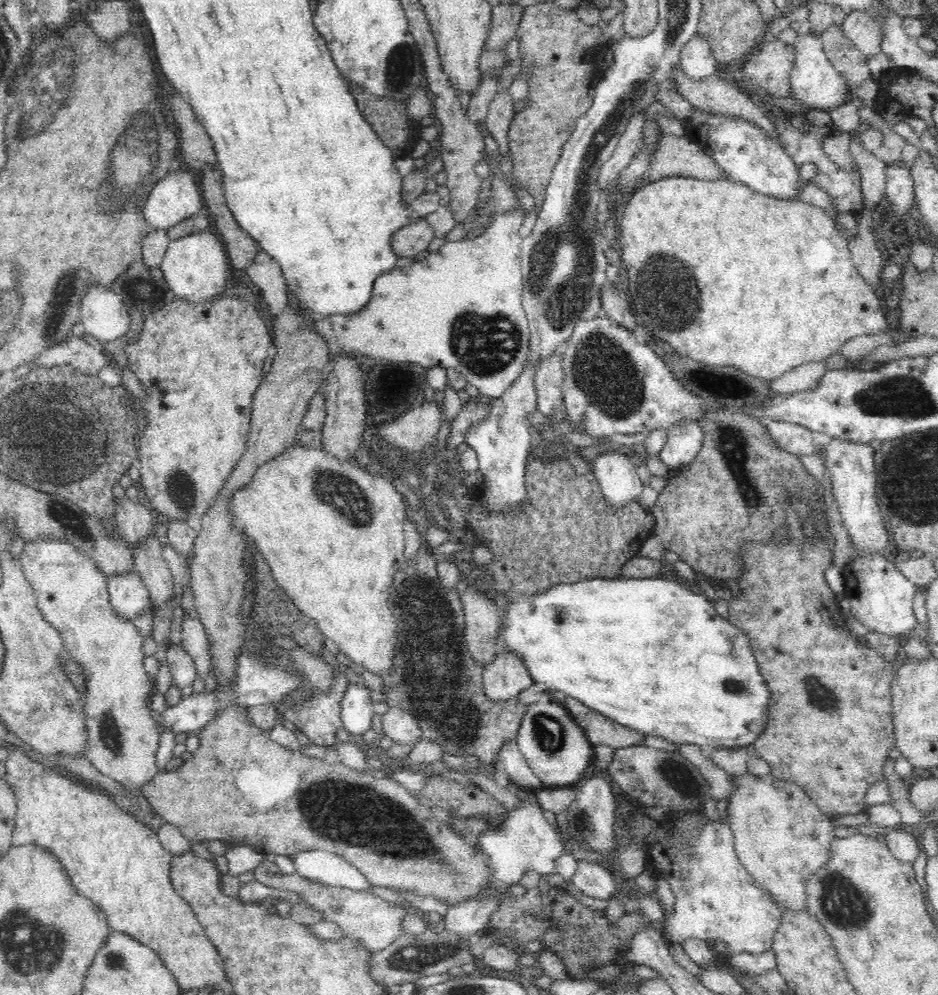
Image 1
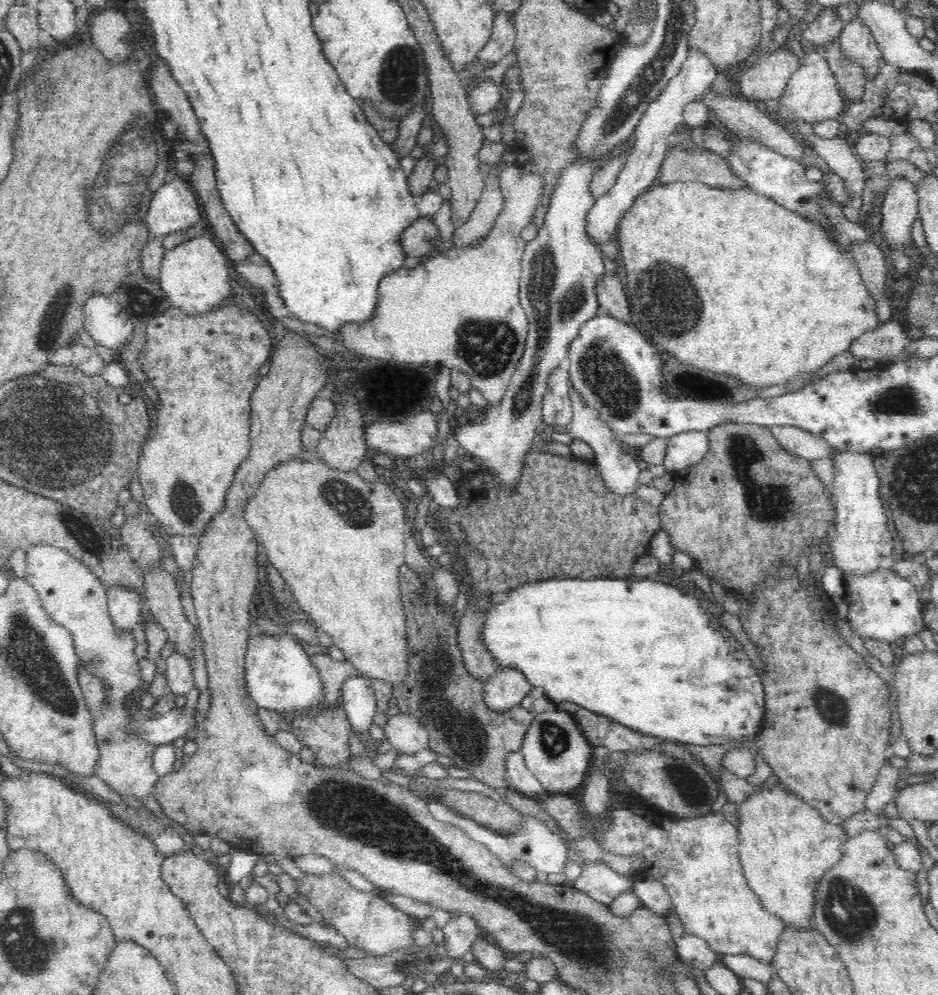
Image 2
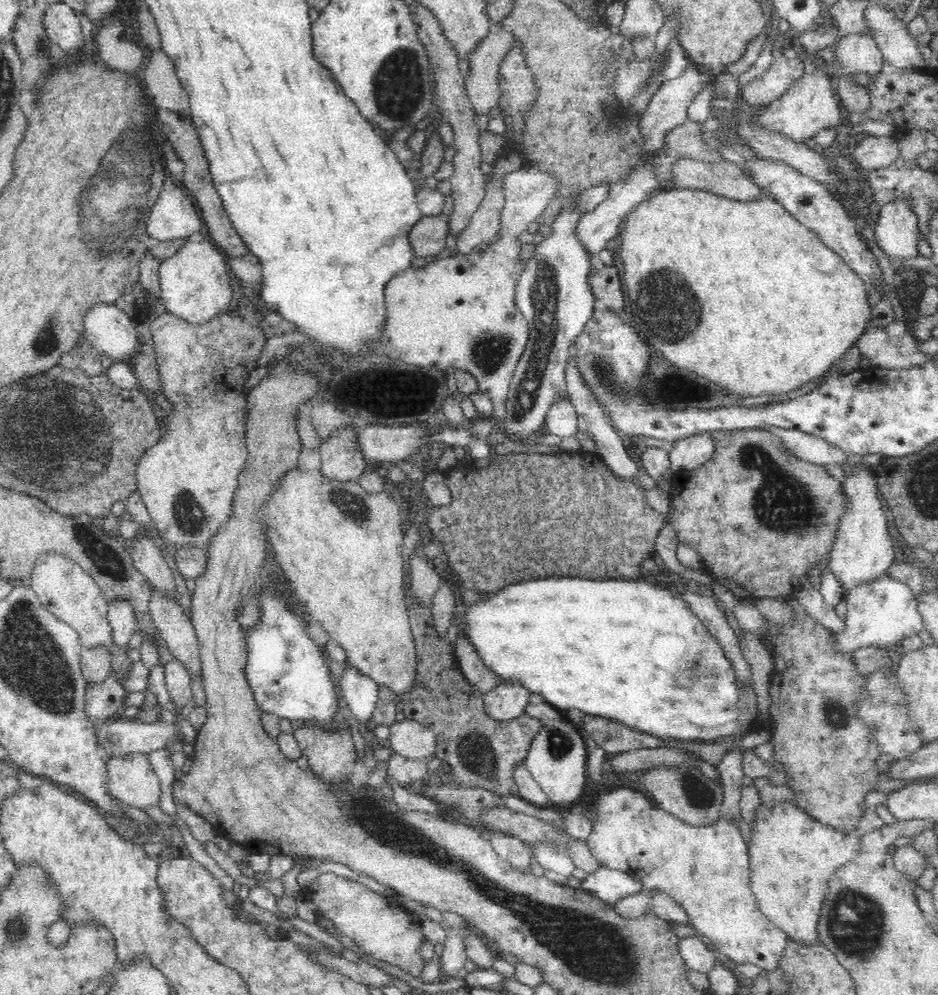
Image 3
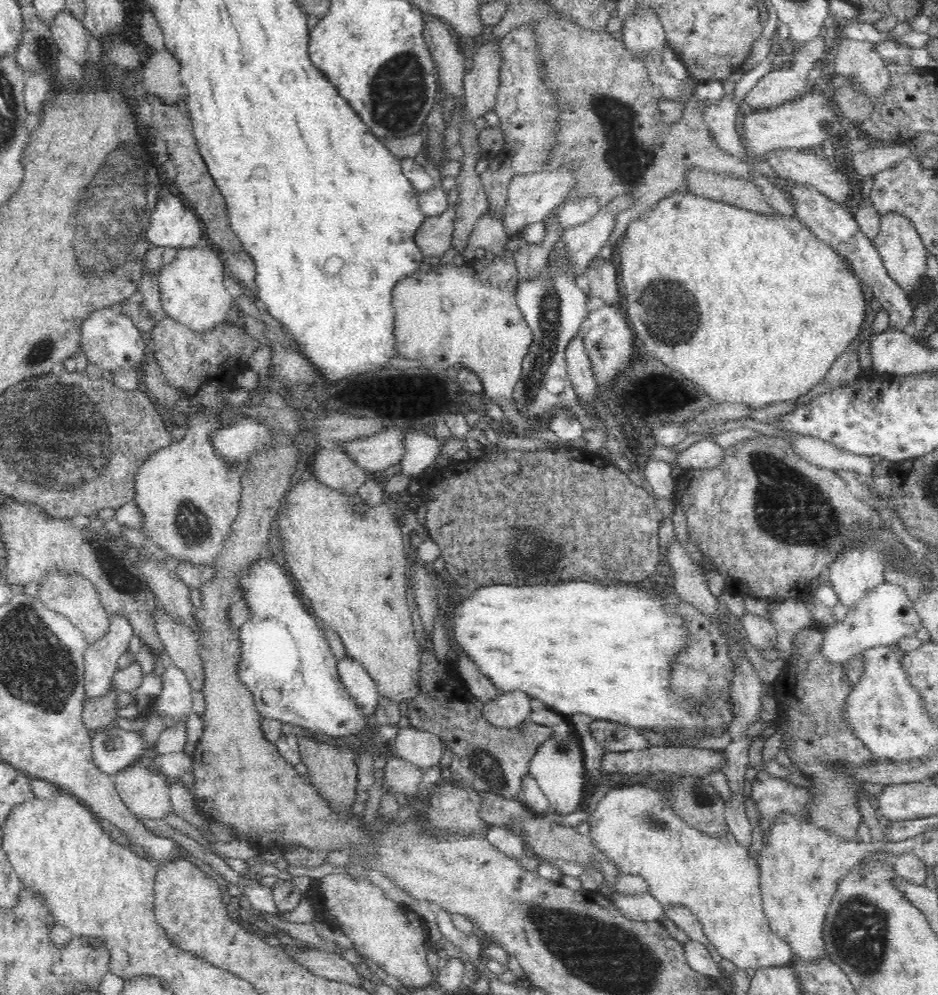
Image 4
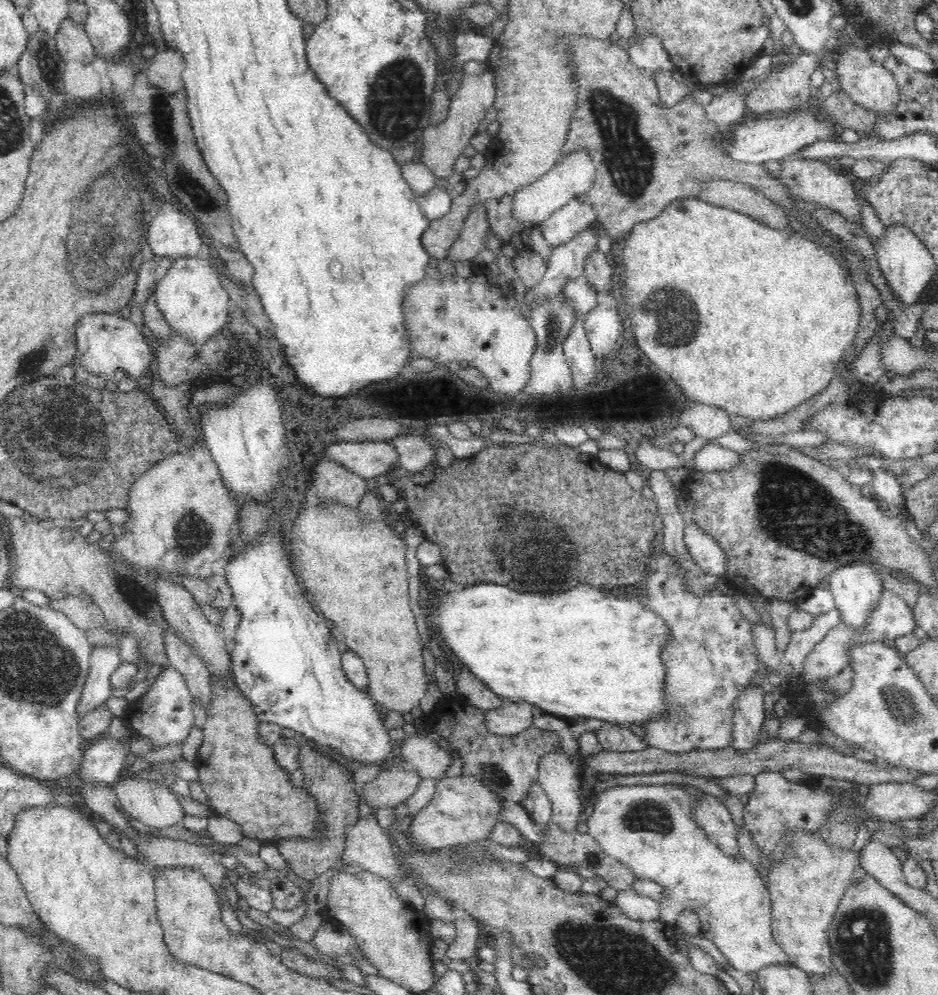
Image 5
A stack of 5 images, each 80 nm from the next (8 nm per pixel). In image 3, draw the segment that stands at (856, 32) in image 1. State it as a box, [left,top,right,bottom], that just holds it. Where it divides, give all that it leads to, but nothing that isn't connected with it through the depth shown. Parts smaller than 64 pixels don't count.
[832,35,886,85]

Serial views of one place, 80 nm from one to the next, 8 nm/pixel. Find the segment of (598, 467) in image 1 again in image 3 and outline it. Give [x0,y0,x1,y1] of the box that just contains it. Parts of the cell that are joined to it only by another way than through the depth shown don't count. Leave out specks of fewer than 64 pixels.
[565,342,638,480]

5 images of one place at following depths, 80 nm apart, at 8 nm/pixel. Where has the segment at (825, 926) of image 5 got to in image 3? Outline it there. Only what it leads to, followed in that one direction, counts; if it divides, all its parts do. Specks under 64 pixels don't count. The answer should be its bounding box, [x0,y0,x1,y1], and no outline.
[751,803,862,947]

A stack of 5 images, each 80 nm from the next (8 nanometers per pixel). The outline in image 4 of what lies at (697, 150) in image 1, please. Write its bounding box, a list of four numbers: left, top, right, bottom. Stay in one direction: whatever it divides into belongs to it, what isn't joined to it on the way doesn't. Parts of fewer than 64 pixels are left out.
[687,169,778,218]

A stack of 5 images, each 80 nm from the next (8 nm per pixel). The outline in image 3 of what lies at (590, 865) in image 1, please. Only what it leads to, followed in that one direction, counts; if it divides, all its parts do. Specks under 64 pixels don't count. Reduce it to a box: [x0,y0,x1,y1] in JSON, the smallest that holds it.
[581,866,643,905]

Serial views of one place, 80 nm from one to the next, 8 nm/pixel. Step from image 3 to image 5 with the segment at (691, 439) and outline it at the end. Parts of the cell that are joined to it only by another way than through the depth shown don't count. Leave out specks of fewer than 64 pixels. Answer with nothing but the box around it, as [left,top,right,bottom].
[690,442,741,473]

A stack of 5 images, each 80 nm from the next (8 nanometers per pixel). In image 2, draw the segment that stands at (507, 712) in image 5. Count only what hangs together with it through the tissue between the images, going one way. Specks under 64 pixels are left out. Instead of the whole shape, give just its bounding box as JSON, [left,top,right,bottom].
[484,669,532,713]

